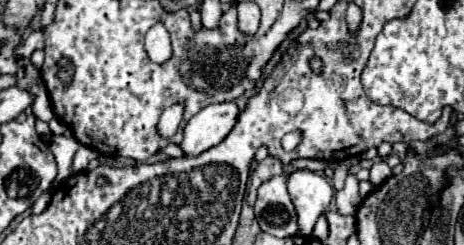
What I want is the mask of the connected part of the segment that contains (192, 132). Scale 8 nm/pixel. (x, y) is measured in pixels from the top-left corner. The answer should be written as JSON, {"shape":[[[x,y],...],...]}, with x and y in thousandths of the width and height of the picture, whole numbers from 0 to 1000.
{"shape":[[[511,416],[442,433],[403,498],[390,604],[403,620],[403,637],[425,637],[468,596],[498,539],[498,522],[511,498],[511,473],[515,473]]]}

